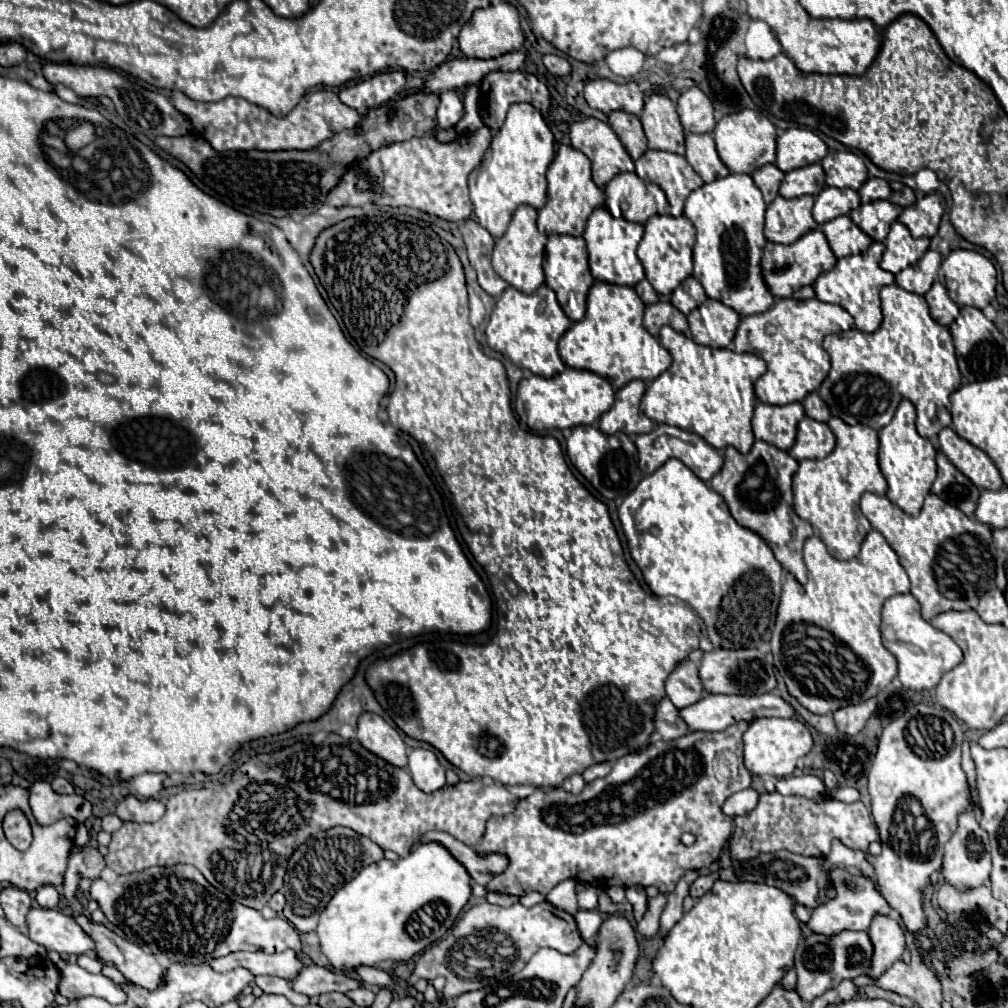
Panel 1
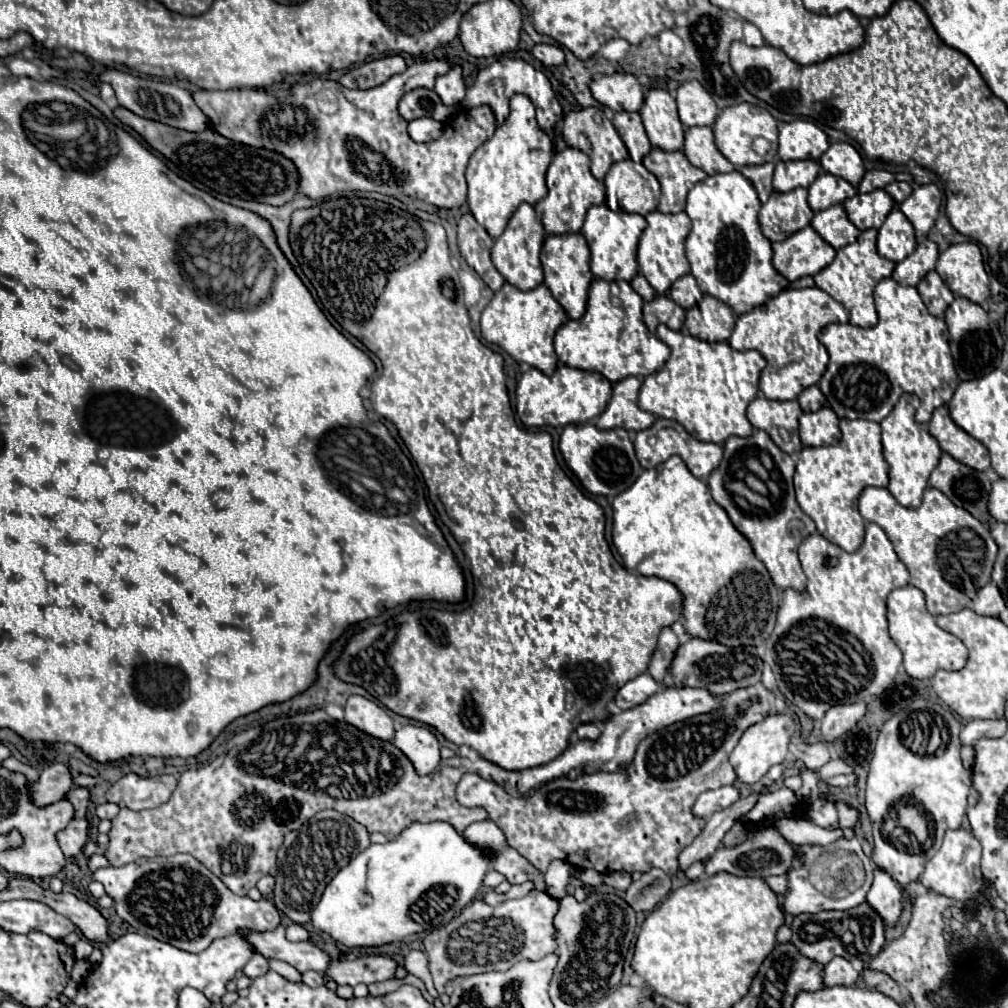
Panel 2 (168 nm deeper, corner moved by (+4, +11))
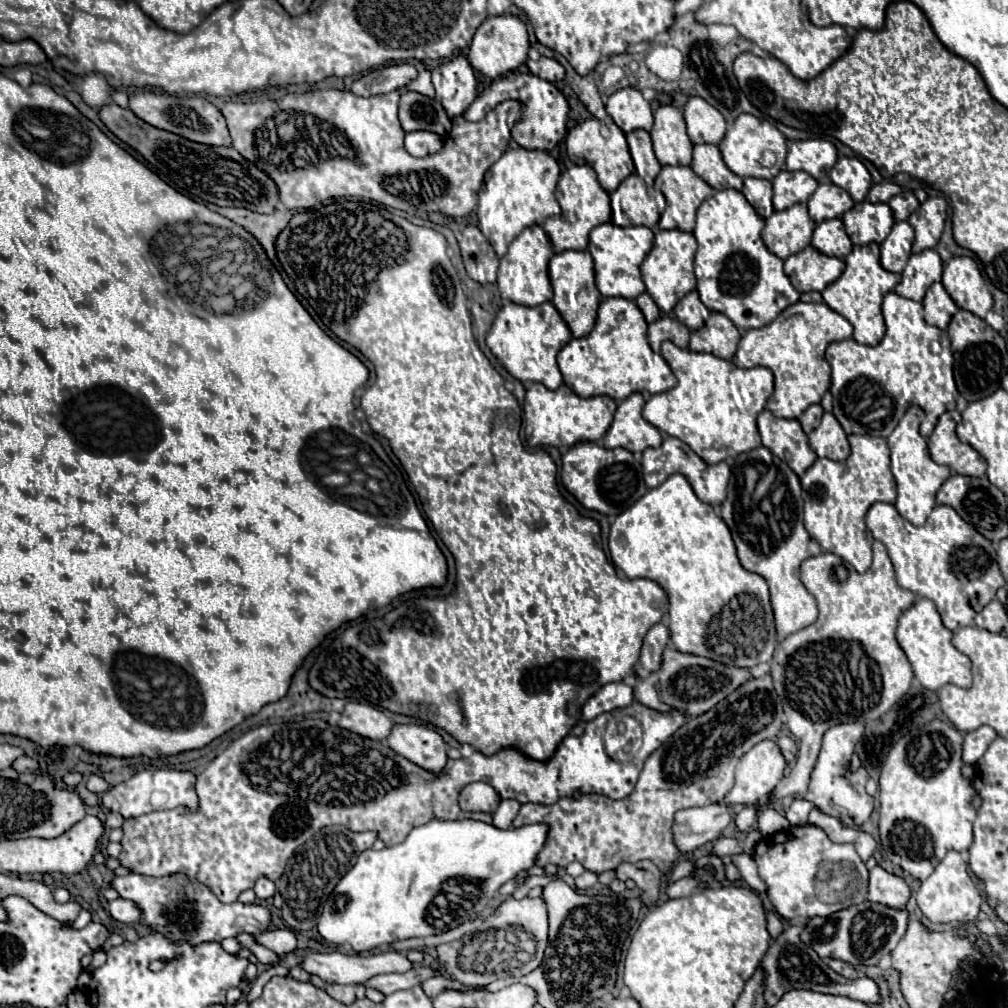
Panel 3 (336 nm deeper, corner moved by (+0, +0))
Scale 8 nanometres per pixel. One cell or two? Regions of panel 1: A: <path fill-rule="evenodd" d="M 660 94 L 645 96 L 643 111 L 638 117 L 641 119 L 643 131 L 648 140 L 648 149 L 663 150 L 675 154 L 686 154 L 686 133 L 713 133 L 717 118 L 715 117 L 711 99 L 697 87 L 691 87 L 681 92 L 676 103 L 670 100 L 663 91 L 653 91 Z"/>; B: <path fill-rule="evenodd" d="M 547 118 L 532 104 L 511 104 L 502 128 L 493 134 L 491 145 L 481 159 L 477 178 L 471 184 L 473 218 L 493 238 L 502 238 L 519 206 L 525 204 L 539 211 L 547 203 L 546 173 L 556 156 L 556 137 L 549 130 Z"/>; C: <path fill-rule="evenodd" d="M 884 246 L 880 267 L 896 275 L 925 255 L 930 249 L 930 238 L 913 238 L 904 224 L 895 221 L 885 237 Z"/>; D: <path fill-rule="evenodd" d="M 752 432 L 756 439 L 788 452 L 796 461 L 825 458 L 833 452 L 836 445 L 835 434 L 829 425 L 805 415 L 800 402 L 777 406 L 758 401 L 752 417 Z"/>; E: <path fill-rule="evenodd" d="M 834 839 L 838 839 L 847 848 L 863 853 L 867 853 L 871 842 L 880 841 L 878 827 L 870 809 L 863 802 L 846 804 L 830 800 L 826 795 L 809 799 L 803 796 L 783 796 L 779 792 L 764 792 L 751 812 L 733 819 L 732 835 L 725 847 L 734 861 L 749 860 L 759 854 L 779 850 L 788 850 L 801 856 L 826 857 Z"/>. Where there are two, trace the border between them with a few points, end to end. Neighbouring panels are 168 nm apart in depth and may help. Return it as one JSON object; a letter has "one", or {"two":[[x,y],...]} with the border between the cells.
{"A":{"two":[[676,103],[676,114],[685,133]]},"B":"one","C":"one","D":{"two":[[806,415],[797,424],[794,444],[788,450],[789,452]]},"E":"one"}

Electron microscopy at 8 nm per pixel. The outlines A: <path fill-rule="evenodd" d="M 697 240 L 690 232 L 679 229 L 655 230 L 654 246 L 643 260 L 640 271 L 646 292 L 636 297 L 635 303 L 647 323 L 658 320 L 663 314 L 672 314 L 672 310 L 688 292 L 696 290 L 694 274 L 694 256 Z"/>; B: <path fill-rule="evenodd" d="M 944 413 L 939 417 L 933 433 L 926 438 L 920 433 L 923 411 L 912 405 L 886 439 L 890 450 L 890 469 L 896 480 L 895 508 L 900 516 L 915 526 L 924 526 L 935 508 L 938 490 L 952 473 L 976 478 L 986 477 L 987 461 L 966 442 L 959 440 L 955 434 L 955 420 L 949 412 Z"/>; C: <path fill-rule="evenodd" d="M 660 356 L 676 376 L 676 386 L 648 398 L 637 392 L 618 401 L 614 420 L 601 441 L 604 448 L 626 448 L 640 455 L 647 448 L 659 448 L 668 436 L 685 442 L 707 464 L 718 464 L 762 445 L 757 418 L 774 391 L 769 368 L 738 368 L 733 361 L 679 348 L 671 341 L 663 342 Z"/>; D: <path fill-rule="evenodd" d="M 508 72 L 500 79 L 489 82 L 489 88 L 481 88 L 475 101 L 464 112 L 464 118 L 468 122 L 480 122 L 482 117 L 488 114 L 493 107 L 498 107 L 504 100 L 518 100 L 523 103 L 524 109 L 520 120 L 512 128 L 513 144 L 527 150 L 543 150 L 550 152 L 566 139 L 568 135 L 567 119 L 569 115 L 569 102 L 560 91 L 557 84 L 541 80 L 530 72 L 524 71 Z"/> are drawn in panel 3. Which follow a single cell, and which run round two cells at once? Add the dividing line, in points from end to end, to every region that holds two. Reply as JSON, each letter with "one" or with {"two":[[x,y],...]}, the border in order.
{"A":{"two":[[646,290],[646,293],[662,314]]},"B":{"two":[[927,438],[927,448],[930,457],[938,463],[945,465],[952,472]]},"C":{"two":[[647,398],[642,407],[641,414],[664,436]]},"D":"one"}

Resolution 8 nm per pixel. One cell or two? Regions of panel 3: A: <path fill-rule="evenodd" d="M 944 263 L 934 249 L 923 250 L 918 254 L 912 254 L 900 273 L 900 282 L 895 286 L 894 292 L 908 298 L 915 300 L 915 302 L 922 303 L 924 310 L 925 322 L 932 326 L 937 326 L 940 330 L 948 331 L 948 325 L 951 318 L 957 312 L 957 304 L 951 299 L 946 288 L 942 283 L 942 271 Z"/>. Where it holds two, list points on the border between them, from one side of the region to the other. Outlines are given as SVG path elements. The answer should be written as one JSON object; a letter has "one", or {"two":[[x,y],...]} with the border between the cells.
{"A":{"two":[[941,281],[935,281],[926,290],[922,297],[922,302]]}}

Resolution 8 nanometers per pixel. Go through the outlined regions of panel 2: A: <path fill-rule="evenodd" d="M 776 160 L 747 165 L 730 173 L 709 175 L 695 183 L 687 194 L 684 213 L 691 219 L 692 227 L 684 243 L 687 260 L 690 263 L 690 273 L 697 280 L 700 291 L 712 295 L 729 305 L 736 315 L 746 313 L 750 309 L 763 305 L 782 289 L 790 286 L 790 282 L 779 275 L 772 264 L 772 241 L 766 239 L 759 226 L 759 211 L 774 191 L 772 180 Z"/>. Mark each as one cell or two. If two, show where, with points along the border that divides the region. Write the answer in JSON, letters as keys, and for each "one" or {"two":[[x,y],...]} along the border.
{"A":{"two":[[739,169],[752,184],[762,203]]}}

